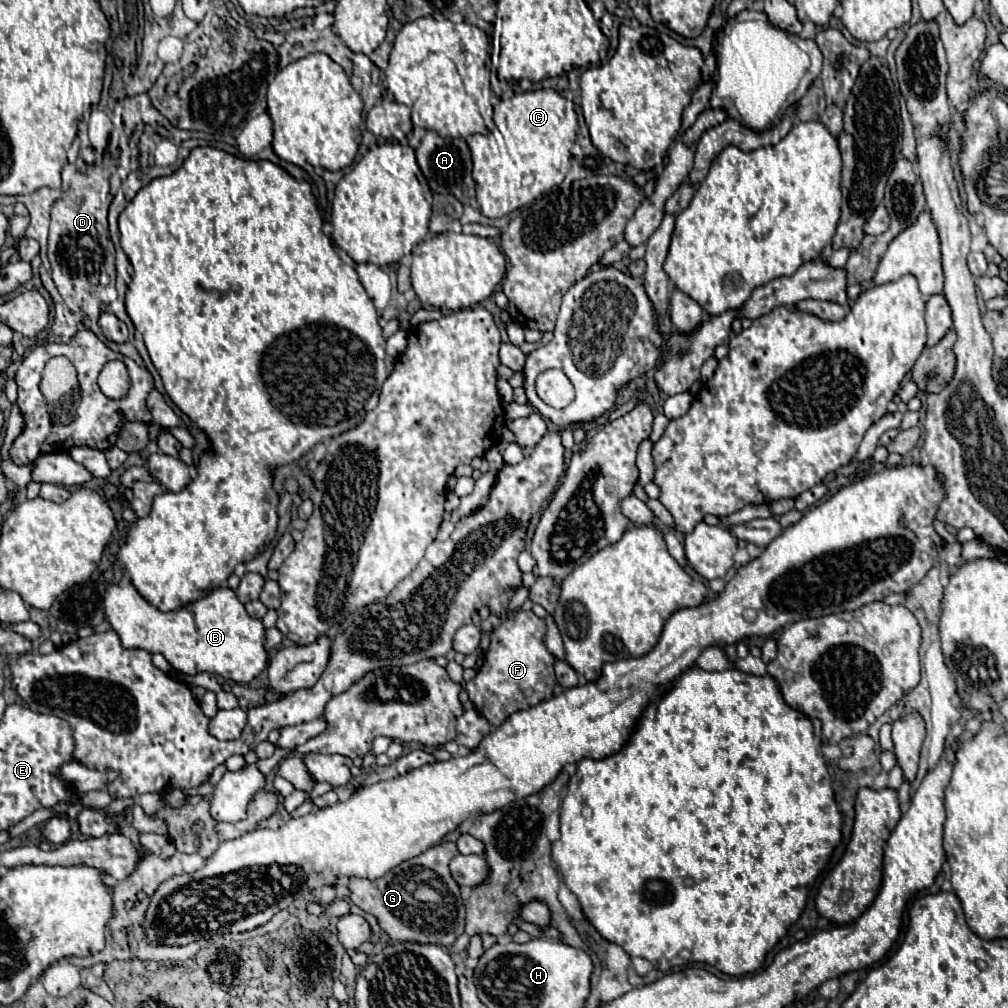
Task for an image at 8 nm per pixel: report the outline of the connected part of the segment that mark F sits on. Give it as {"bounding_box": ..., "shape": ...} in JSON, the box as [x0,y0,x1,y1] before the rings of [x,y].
{"bounding_box":[467,611,557,725],"shape":[[[519,611],[515,617],[503,621],[493,633],[491,633],[491,645],[489,653],[485,655],[485,663],[479,667],[477,675],[467,681],[467,693],[475,709],[493,725],[501,725],[511,713],[527,709],[537,705],[543,699],[549,699],[553,695],[553,687],[557,685],[555,671],[553,671],[555,657],[545,647],[545,619],[539,619],[533,611]]]}

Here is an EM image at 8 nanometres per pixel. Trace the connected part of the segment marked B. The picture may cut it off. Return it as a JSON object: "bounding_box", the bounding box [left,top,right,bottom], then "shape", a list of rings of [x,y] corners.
{"bounding_box":[103,583,267,683],"shape":[[[111,583],[103,597],[103,609],[107,621],[119,639],[123,639],[125,649],[161,653],[181,673],[191,675],[193,663],[197,673],[207,671],[235,683],[249,683],[267,665],[267,651],[263,647],[265,629],[259,619],[247,615],[235,591],[229,587],[219,587],[177,611],[165,613],[155,605],[149,605],[149,601],[145,601],[145,597],[133,589],[133,583]]]}

